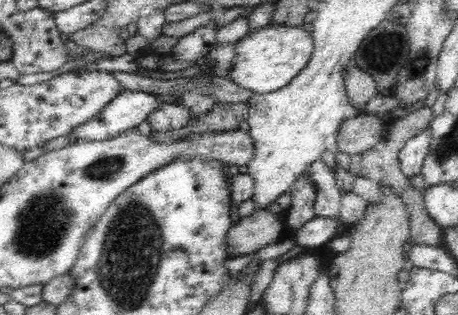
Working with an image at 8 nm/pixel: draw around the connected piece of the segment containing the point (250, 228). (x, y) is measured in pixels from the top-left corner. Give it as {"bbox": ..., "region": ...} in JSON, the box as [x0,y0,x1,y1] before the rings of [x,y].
{"bbox":[228,209,284,257],"region":[[[257,209],[228,230],[228,257],[234,257],[234,254],[236,257],[248,255],[264,245],[274,244],[279,240],[284,227],[283,216],[276,216],[267,209]]]}

